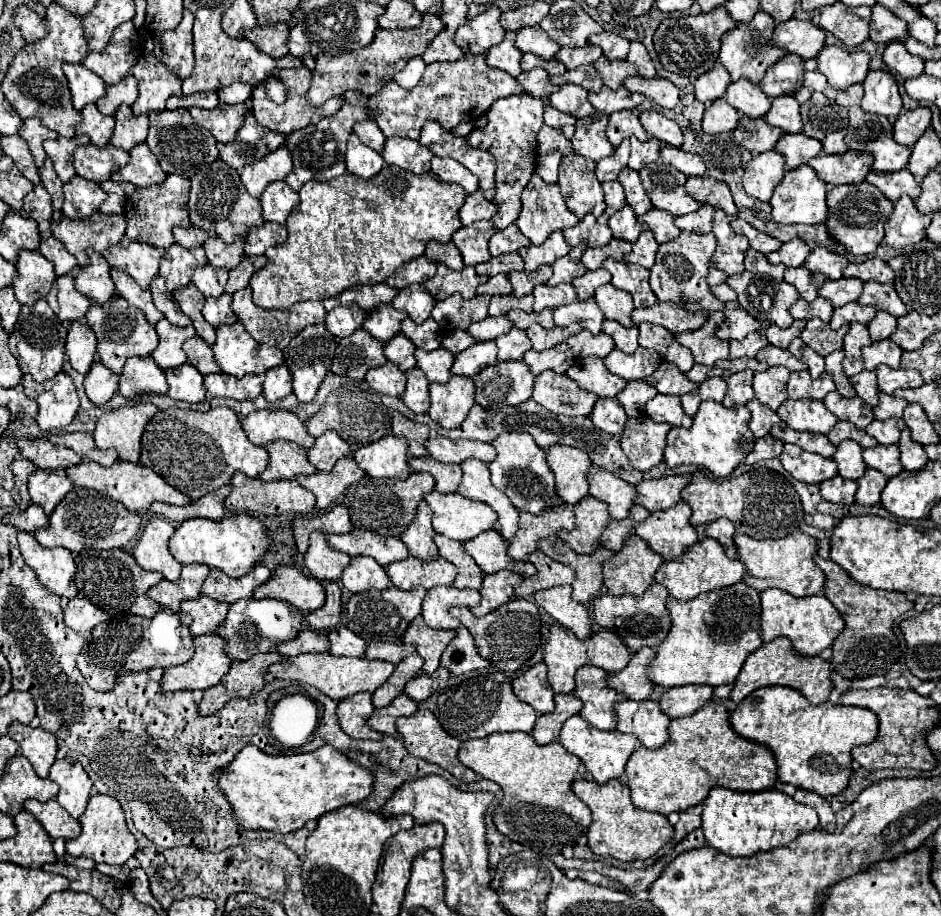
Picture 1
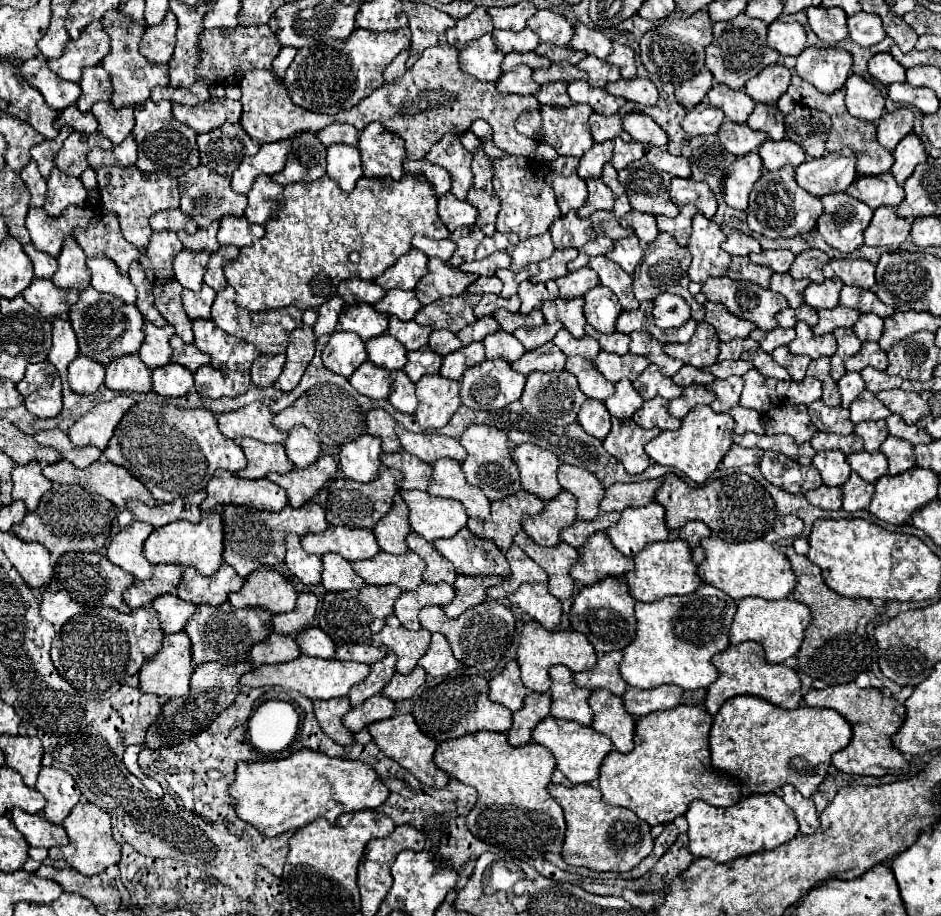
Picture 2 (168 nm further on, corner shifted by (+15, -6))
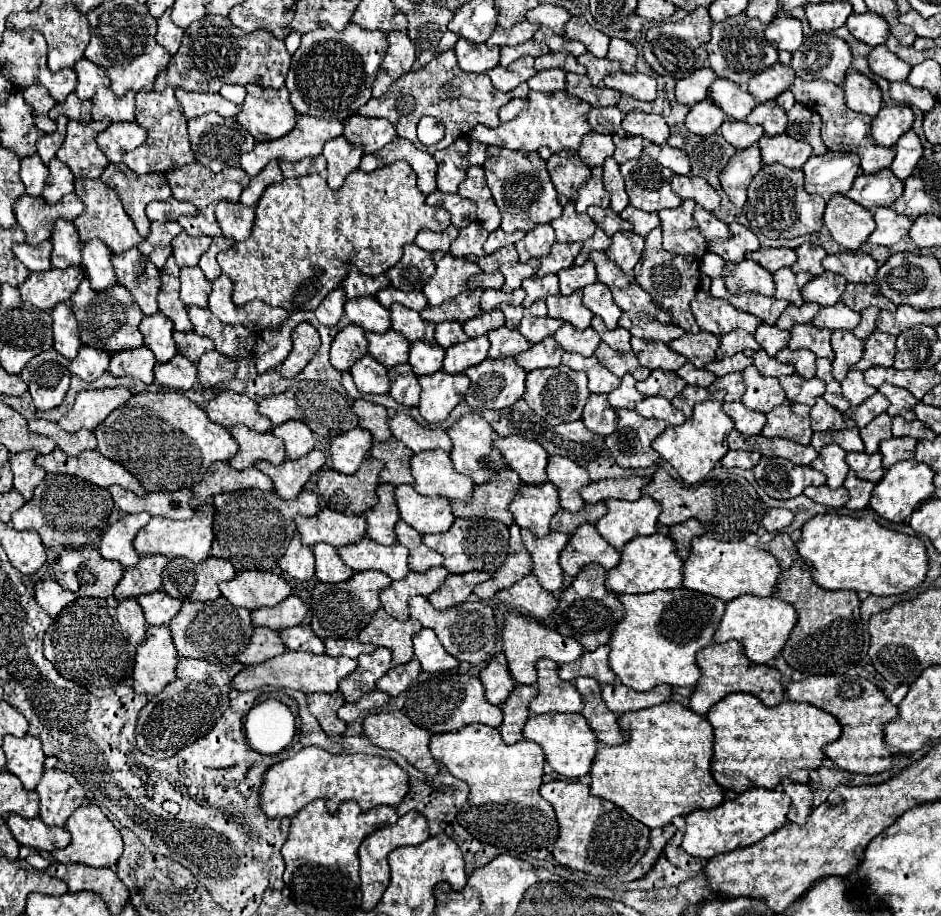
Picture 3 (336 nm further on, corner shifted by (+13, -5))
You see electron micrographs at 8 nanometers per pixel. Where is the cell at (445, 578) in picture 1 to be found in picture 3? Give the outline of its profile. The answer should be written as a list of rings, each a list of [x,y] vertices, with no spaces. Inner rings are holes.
[[[363,538],[359,544],[337,548],[341,560],[355,572],[377,570],[391,580],[403,580],[409,574],[409,550],[401,544],[381,546],[371,538]]]

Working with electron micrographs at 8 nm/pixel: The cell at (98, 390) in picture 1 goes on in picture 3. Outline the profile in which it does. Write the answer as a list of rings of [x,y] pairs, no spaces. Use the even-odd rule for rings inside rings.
[[[81,346],[75,360],[71,360],[69,370],[73,376],[79,376],[85,382],[95,382],[109,370],[109,354],[103,350]]]

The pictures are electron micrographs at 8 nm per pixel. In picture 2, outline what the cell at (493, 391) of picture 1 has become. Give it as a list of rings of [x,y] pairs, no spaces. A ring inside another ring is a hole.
[[[503,359],[483,361],[463,373],[461,401],[469,409],[501,409],[517,401],[525,387],[525,375],[511,369]]]

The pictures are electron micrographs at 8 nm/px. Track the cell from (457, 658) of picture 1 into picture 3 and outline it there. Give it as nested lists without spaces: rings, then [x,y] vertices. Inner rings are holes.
[[[423,628],[419,634],[413,636],[413,650],[425,672],[441,672],[459,666],[459,662],[445,652],[439,638],[429,628]]]

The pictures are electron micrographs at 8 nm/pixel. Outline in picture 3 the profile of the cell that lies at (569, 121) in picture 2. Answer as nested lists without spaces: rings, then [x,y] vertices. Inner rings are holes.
[[[529,92],[529,106],[519,114],[515,120],[501,124],[499,128],[487,128],[487,126],[475,126],[469,132],[469,140],[477,140],[487,146],[499,146],[507,150],[539,150],[541,146],[547,146],[551,152],[561,150],[577,150],[581,146],[583,136],[591,132],[587,124],[589,114],[589,102],[583,102],[567,92],[555,92],[555,94],[543,94],[543,92]]]

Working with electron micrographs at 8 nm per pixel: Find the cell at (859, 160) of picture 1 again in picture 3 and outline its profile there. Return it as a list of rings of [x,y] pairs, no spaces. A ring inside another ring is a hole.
[[[827,152],[823,156],[811,156],[805,166],[805,190],[819,196],[831,196],[831,194],[847,194],[853,186],[855,178],[859,176],[859,156],[851,152]]]

